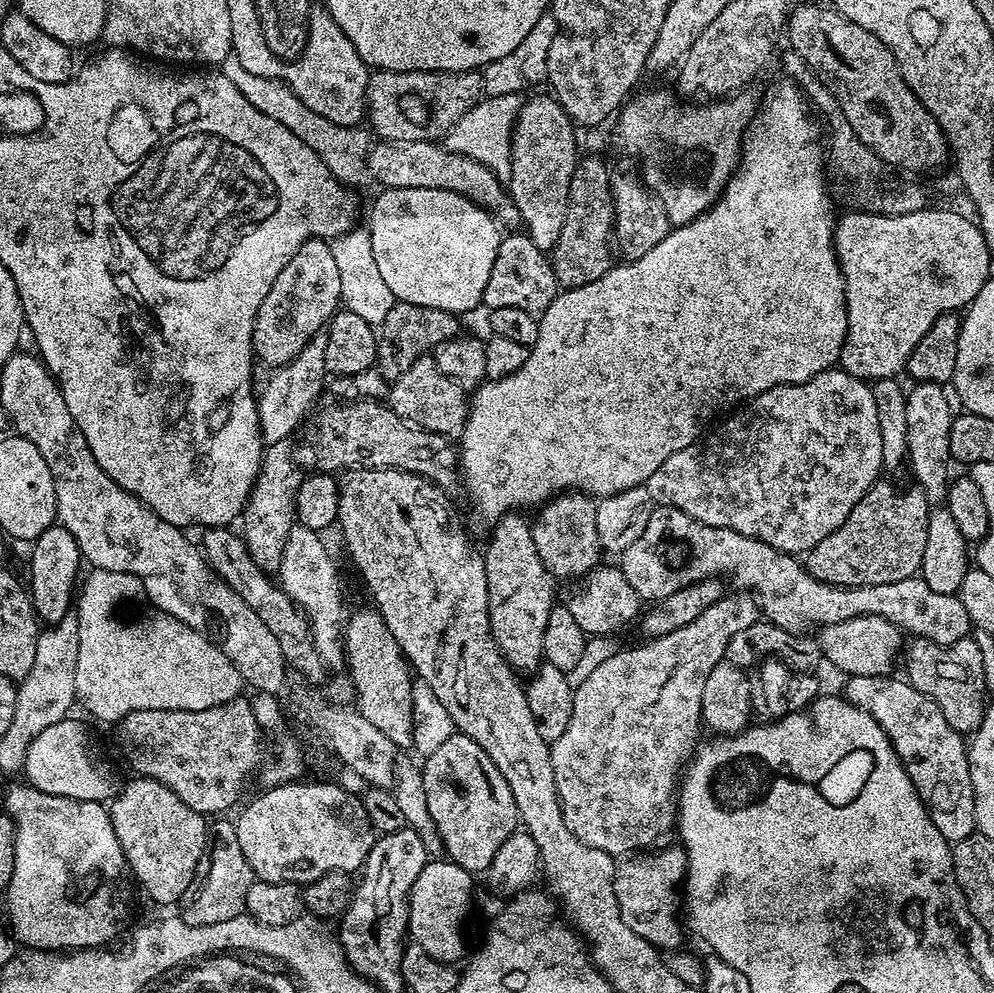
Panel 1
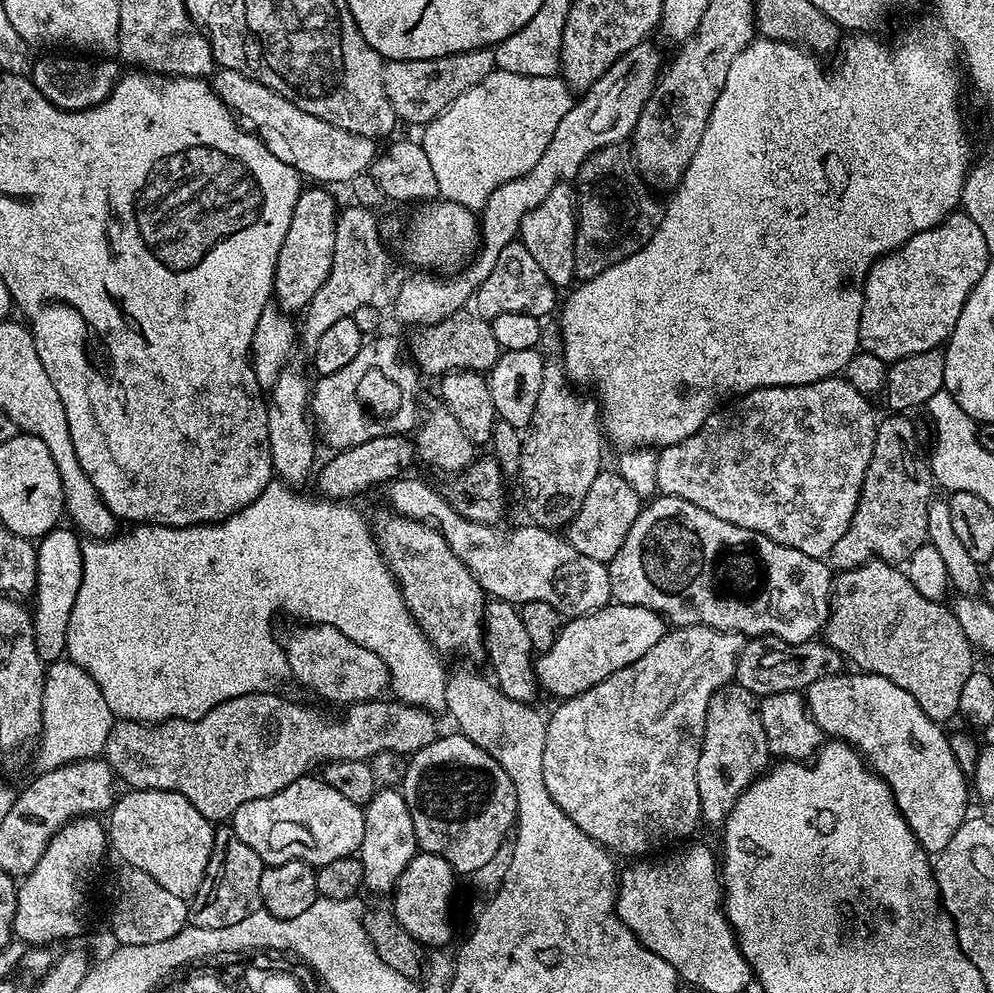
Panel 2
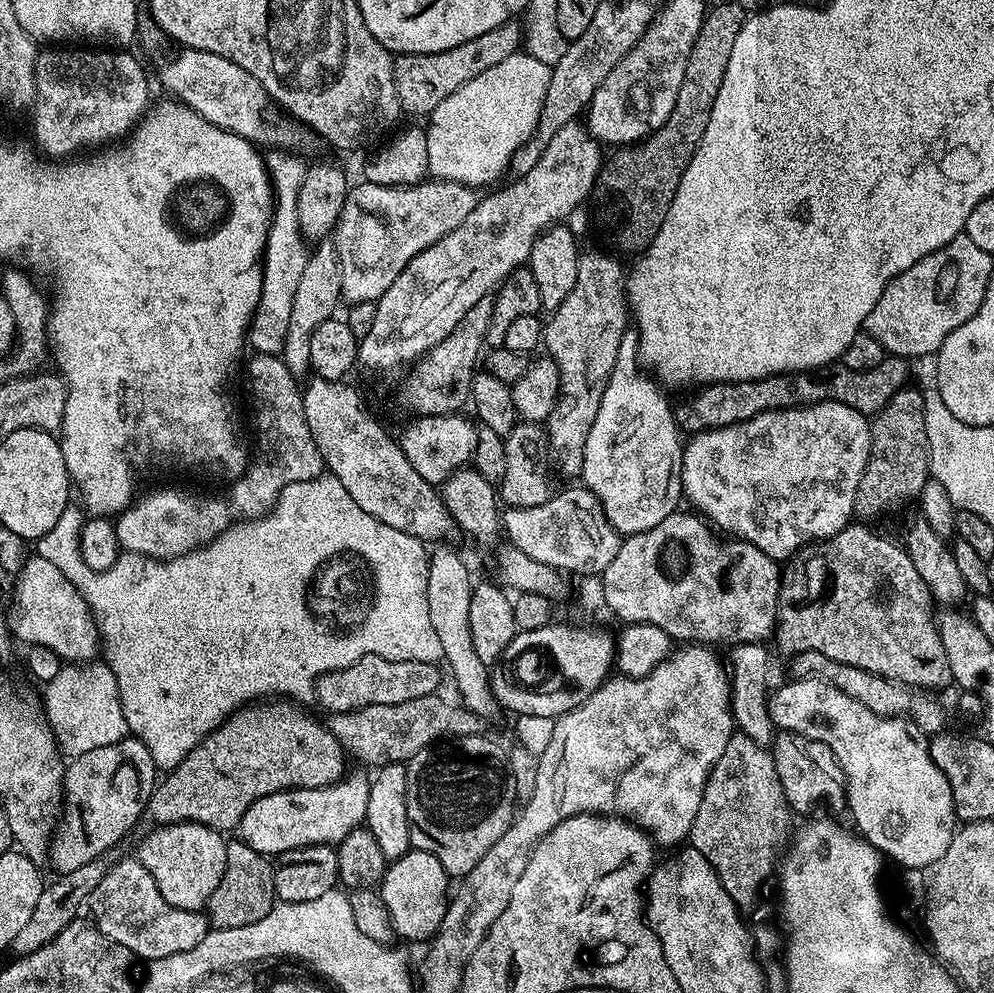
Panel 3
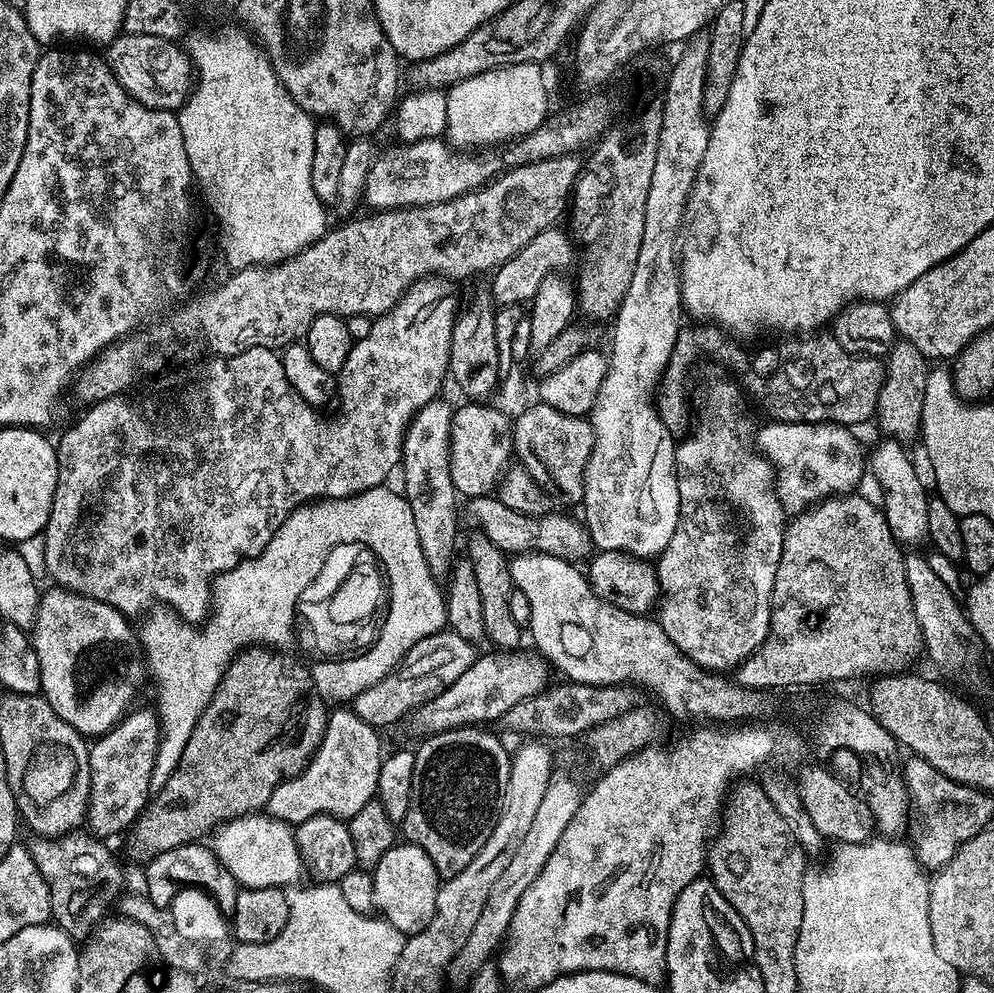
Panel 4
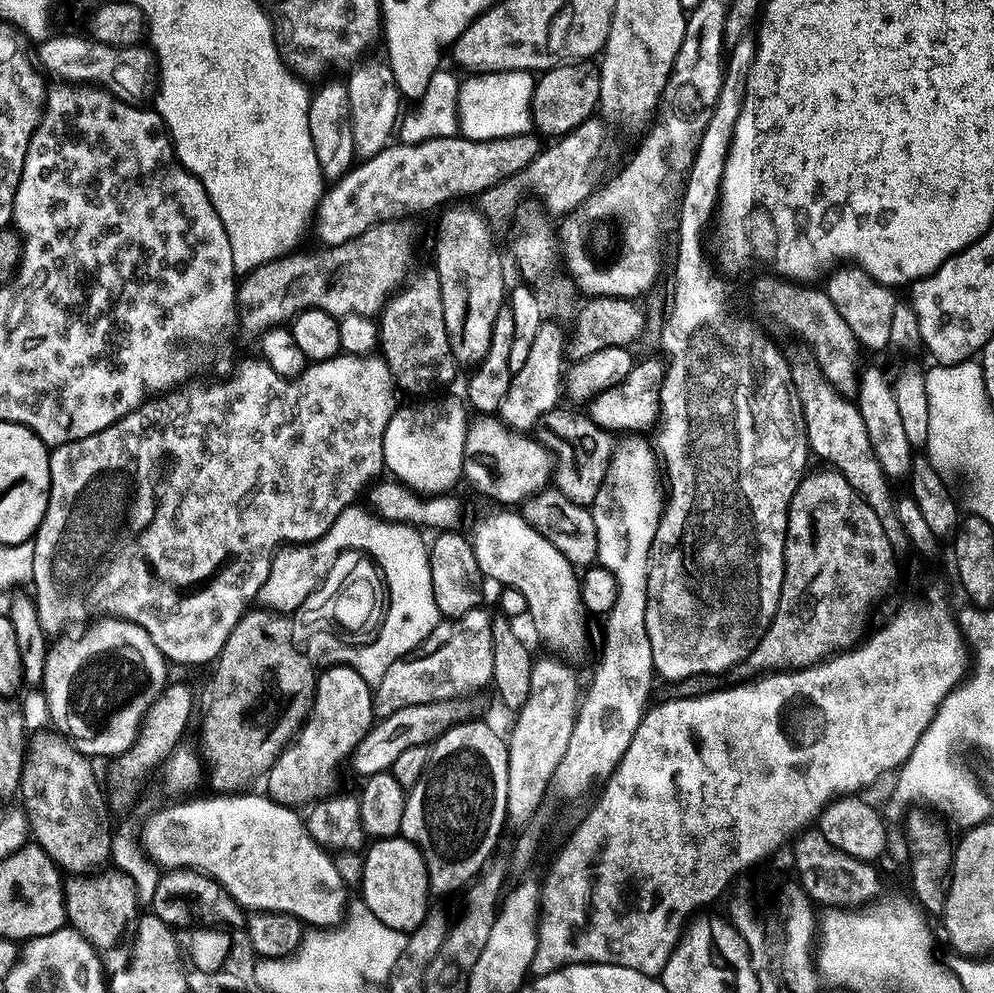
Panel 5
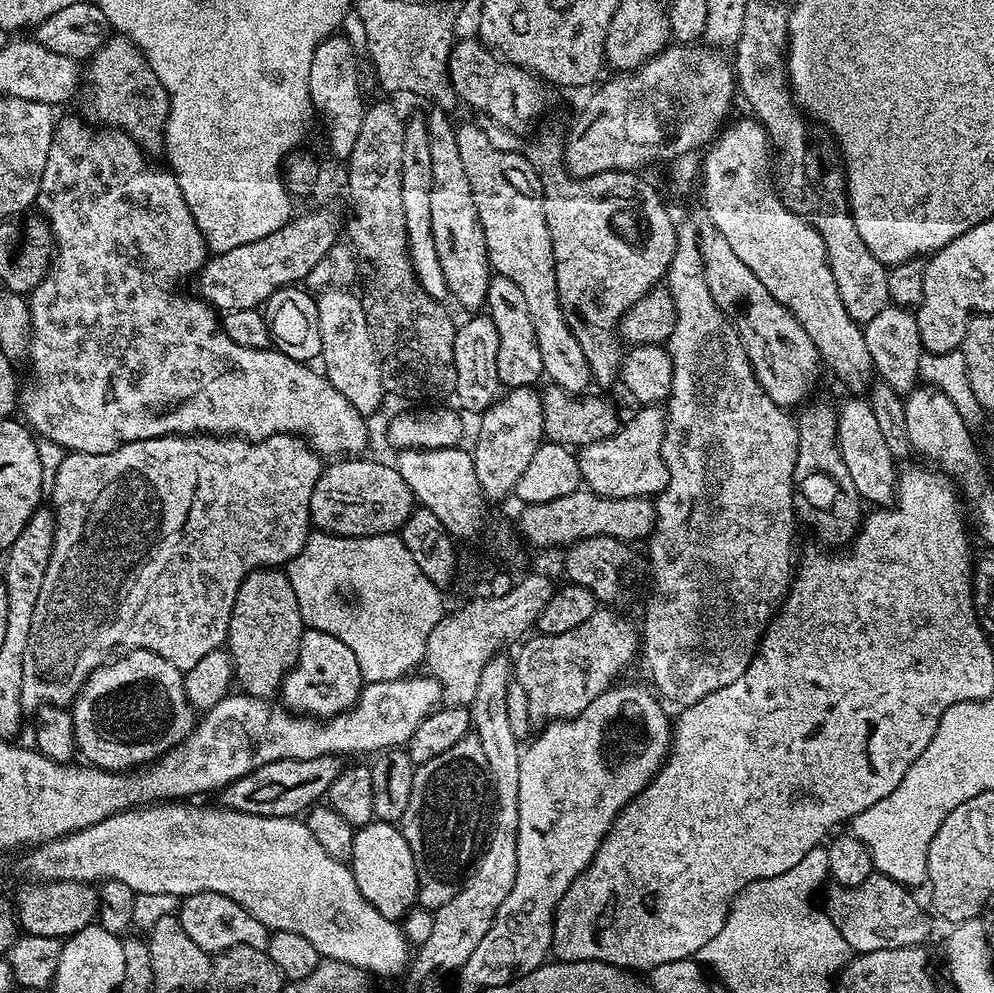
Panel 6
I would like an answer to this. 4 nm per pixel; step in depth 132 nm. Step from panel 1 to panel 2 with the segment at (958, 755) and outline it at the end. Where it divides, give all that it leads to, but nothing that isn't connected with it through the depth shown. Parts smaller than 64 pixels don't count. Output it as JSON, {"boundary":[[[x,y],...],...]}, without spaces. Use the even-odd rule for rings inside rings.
{"boundary":[[[863,670],[845,671],[843,674],[819,678],[806,689],[806,707],[812,720],[828,738],[839,738],[852,745],[864,757],[869,768],[890,786],[900,813],[906,818],[916,840],[930,854],[938,854],[954,838],[954,830],[962,826],[969,815],[970,780],[951,750],[949,733],[932,720],[914,702],[902,686],[894,686],[890,678],[876,676]]]}

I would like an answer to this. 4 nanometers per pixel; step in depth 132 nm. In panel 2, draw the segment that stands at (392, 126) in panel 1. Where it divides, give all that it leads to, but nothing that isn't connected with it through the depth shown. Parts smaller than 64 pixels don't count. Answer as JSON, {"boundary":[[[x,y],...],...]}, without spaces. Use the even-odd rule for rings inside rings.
{"boundary":[[[492,48],[450,54],[429,60],[389,60],[384,65],[386,94],[397,117],[408,124],[424,126],[474,86],[478,86],[496,68]]]}

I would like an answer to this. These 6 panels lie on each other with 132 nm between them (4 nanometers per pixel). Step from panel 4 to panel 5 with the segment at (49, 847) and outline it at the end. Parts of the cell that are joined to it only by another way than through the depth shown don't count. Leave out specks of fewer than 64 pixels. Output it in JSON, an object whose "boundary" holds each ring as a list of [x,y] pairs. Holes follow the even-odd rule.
{"boundary":[[[119,870],[102,876],[73,875],[64,886],[67,923],[81,932],[102,954],[112,952],[116,960],[127,961],[136,941],[136,929],[142,915],[141,901],[130,877]]]}

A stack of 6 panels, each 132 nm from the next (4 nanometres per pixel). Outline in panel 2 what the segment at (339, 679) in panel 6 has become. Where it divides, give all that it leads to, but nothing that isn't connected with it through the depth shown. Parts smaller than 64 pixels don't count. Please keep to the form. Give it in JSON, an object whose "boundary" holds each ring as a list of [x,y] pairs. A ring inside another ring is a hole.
{"boundary":[[[309,774],[290,782],[286,790],[278,790],[278,794],[270,794],[266,798],[254,798],[254,802],[245,802],[234,810],[230,817],[230,826],[264,860],[265,865],[271,866],[282,862],[301,860],[313,866],[326,862],[334,862],[334,858],[346,858],[359,853],[364,833],[364,809],[361,805],[350,802],[350,798],[338,794],[323,778]]]}

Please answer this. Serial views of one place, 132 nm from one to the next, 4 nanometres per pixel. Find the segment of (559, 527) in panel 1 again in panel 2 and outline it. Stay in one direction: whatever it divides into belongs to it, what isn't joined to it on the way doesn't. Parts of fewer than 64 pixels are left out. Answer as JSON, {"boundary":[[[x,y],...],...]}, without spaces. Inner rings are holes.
{"boundary":[[[545,359],[542,390],[538,390],[538,406],[534,406],[531,431],[523,437],[518,475],[518,483],[525,488],[524,504],[532,515],[529,516],[531,523],[541,526],[570,523],[594,478],[602,471],[602,409],[591,395],[575,396],[568,387],[570,384],[561,361]]]}

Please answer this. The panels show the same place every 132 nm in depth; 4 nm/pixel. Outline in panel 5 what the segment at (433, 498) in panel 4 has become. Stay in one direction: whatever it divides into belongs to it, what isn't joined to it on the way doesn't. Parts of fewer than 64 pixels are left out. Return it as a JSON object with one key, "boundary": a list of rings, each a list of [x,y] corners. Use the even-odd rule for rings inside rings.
{"boundary":[[[444,396],[441,400],[424,398],[421,404],[397,407],[392,413],[384,435],[384,467],[395,479],[421,494],[448,494],[456,483],[461,483],[464,475],[464,455],[466,454],[466,434],[470,427],[470,408],[463,399]]]}

